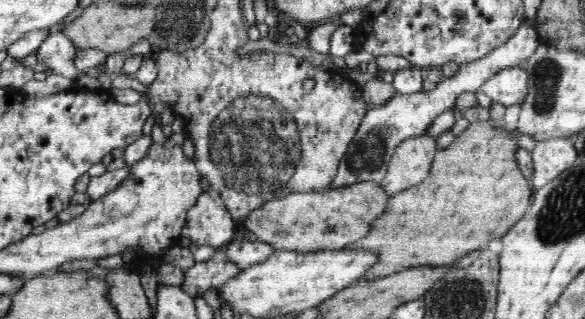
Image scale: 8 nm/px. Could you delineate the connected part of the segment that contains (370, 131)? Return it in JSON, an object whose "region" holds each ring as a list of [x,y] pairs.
{"region":[[[528,24],[522,25],[501,47],[495,48],[476,61],[456,67],[456,71],[450,73],[450,77],[445,77],[432,91],[422,90],[413,94],[398,93],[386,103],[368,108],[354,139],[350,142],[348,151],[340,160],[336,177],[328,188],[340,189],[346,185],[366,181],[381,183],[386,175],[390,158],[402,141],[427,134],[427,129],[434,118],[455,106],[458,95],[464,92],[475,93],[495,73],[504,68],[520,66],[522,61],[528,60],[536,53],[540,45],[536,28]]]}

